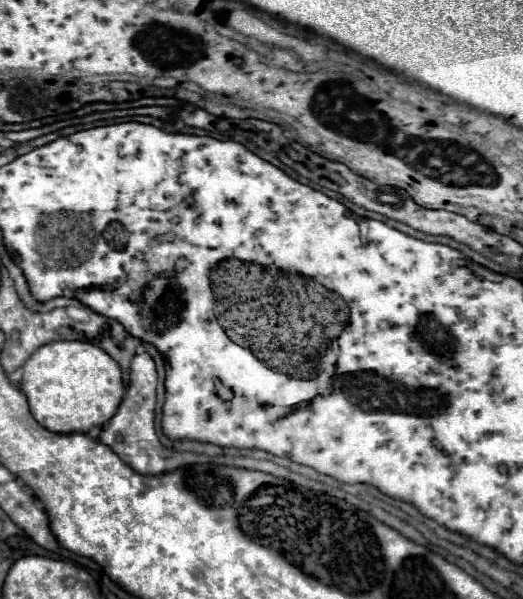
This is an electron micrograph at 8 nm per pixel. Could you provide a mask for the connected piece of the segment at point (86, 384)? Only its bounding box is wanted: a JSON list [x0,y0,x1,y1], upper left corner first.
[20,341,124,433]

